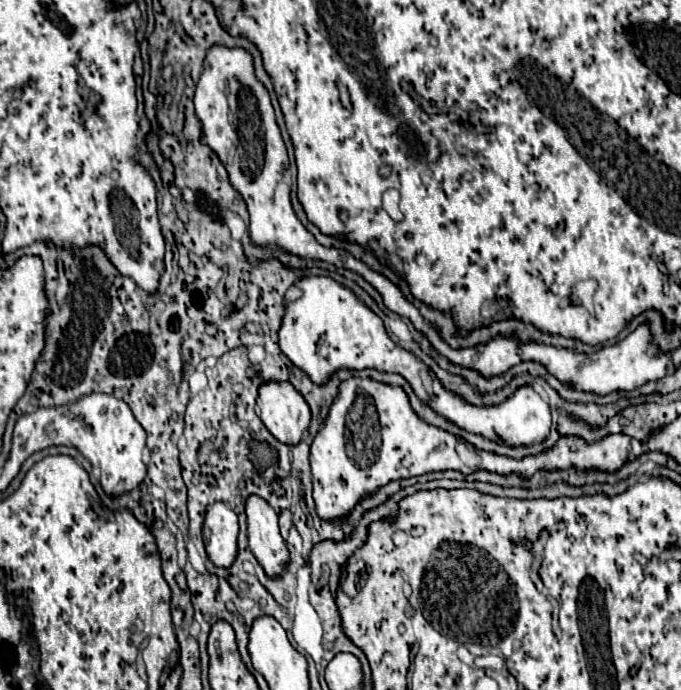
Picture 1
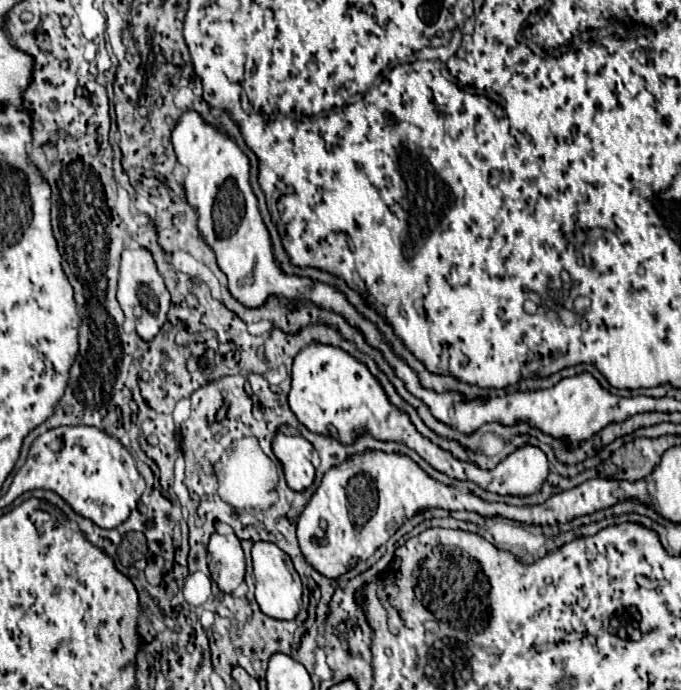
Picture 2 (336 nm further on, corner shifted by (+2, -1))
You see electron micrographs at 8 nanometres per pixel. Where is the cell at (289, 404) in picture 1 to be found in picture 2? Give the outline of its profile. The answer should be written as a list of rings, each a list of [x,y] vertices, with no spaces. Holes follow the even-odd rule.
[[[275,434],[273,452],[283,464],[287,486],[295,492],[307,490],[315,480],[315,468],[311,464],[313,446],[303,436],[285,436]]]

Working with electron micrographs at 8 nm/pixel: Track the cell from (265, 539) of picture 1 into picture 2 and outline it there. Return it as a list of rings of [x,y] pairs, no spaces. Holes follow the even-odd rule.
[[[257,542],[253,546],[253,570],[255,570],[255,598],[263,614],[275,620],[293,620],[299,614],[301,580],[289,566],[289,558],[281,548],[269,542]]]

